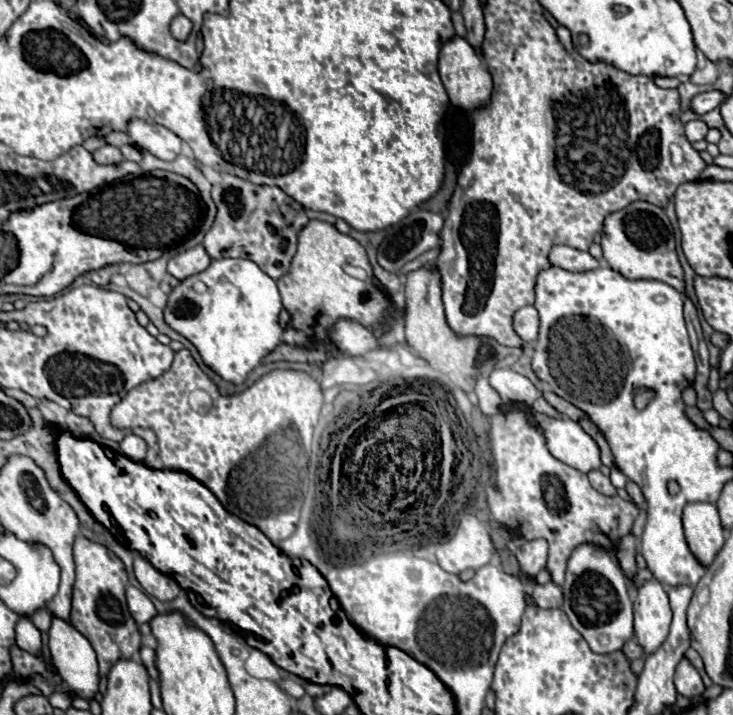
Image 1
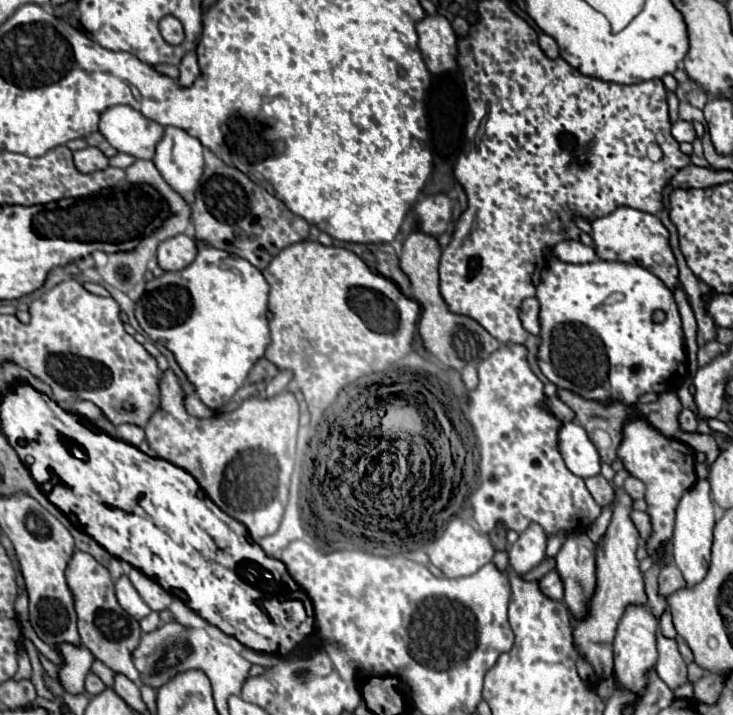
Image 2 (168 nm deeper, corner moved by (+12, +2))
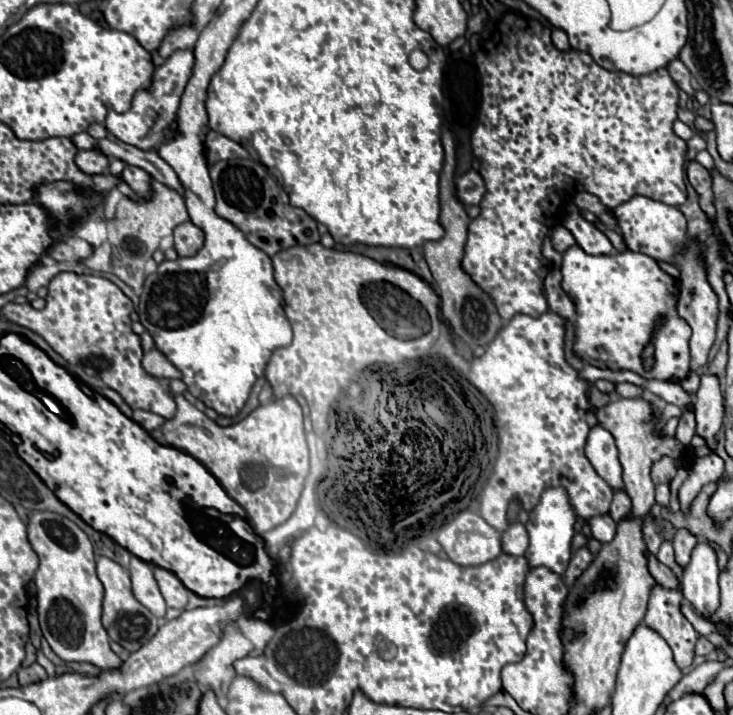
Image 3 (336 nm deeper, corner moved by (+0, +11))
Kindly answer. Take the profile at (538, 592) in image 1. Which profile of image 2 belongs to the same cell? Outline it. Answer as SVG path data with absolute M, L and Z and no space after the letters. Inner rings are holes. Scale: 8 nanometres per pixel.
M552 569L550 573L546 573L540 581L538 581L538 587L540 587L540 591L546 595L546 597L550 597L550 599L554 599L554 601L560 601L562 599L562 585L560 585L560 577L558 577L558 573Z

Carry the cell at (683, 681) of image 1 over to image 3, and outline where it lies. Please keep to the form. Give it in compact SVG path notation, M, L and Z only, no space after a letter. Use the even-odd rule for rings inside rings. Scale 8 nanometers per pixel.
M656 584L648 598L644 624L668 642L668 646L674 652L674 662L678 664L678 668L686 668L692 664L698 632L684 618L680 606L682 606L680 590L668 590Z

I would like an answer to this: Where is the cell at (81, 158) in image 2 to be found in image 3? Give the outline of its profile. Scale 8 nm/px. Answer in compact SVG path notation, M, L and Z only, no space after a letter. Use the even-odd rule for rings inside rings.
M78 150L74 162L84 174L104 174L104 172L108 172L108 158L100 156L100 152L96 152L96 150Z

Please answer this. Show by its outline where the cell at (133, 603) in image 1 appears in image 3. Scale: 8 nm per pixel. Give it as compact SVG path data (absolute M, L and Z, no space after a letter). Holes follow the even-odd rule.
M132 556L130 576L132 576L132 590L134 590L136 600L140 604L144 604L156 618L164 618L166 616L166 602L158 590L158 584L156 584L150 564L140 560L138 556Z

